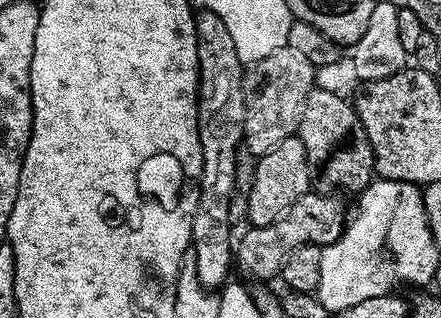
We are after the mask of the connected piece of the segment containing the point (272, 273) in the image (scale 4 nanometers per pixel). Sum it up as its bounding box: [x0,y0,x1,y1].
[233,191,348,283]

